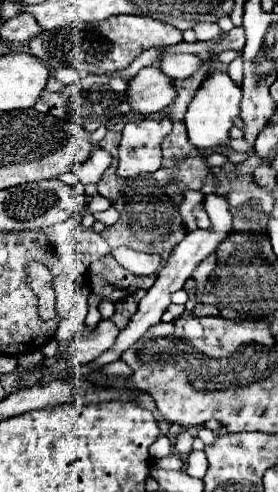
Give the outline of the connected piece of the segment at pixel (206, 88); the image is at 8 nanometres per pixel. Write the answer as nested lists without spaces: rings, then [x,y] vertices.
[[[215,70],[209,78],[203,80],[195,98],[189,104],[185,114],[185,126],[189,134],[189,142],[195,148],[219,148],[229,140],[229,130],[235,126],[235,118],[241,112],[241,88],[227,76],[223,70]]]

